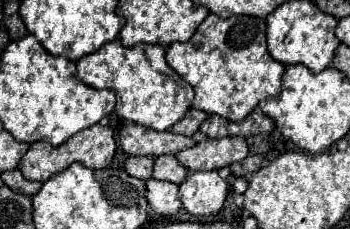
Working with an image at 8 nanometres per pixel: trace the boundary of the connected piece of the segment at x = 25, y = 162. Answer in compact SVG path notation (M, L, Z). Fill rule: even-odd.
M92 125L84 131L78 131L74 137L70 137L66 143L54 147L48 141L36 141L30 145L30 149L26 151L26 155L22 157L18 169L22 171L22 175L30 181L38 181L44 183L46 179L50 179L54 173L64 171L68 165L72 163L82 163L88 169L102 169L106 165L110 165L110 161L114 159L114 153L118 149L114 131L110 127L104 125Z

